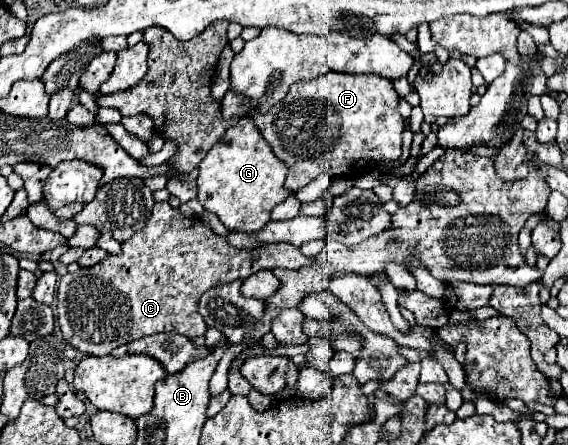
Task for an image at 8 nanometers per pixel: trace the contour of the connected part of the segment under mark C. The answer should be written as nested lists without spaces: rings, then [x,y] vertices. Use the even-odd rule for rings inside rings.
[[[157,202],[153,206],[153,214],[141,234],[123,242],[123,254],[107,256],[103,262],[79,268],[77,272],[67,272],[59,280],[57,290],[57,312],[59,312],[59,326],[63,338],[77,348],[85,356],[107,356],[113,348],[123,346],[131,340],[139,340],[141,336],[157,334],[157,332],[179,332],[189,340],[197,336],[205,336],[207,324],[197,312],[199,298],[213,286],[245,280],[253,272],[259,270],[273,270],[273,268],[287,268],[299,270],[313,264],[315,258],[305,258],[301,250],[293,244],[269,244],[257,250],[237,250],[225,242],[223,236],[215,234],[205,222],[199,218],[187,218],[179,210],[171,208],[167,202]]]

